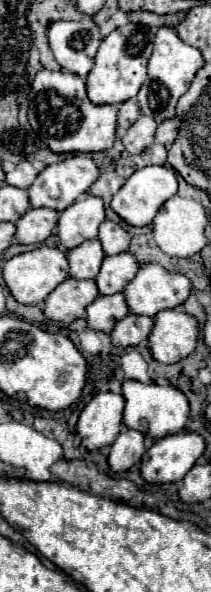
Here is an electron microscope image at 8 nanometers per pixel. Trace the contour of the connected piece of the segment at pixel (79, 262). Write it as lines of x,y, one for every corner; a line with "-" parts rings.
96,238
86,240
78,248
68,252
68,264
70,264
68,274
70,278
76,280
92,280
96,278
102,260
104,260
104,252
100,242

